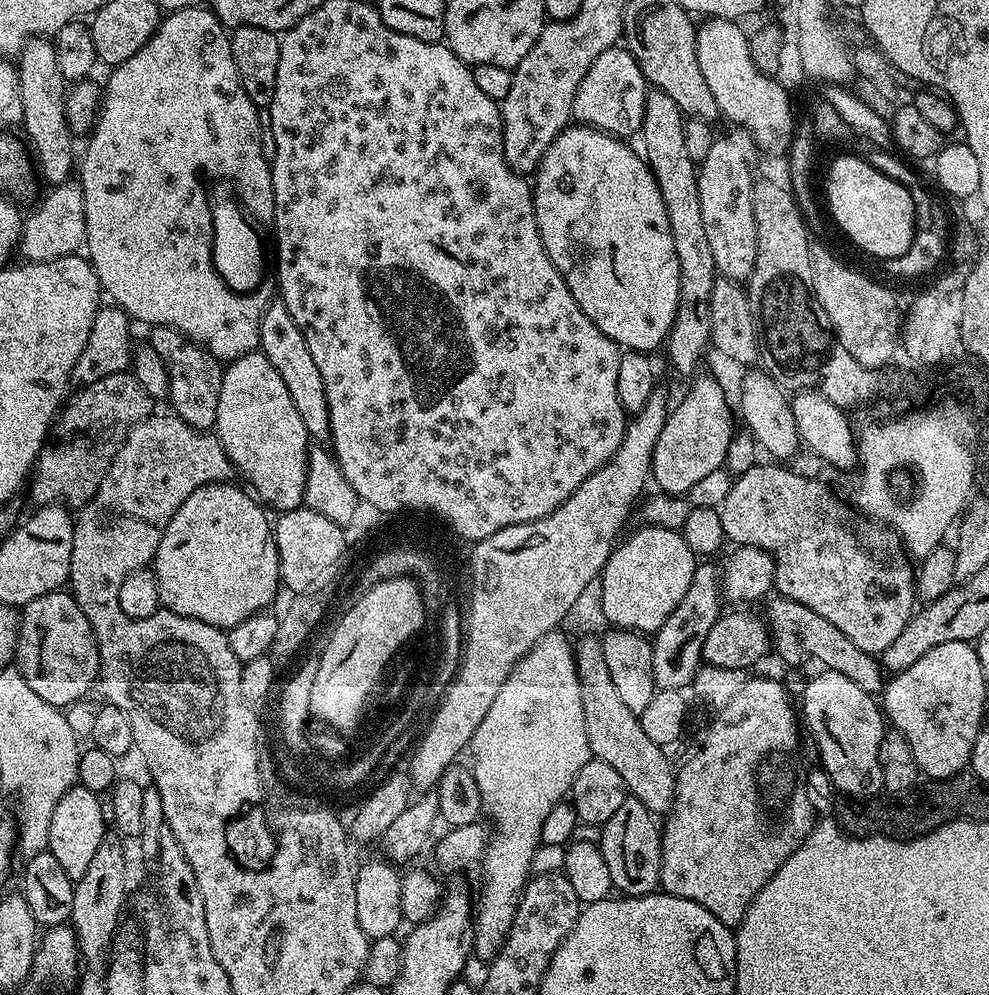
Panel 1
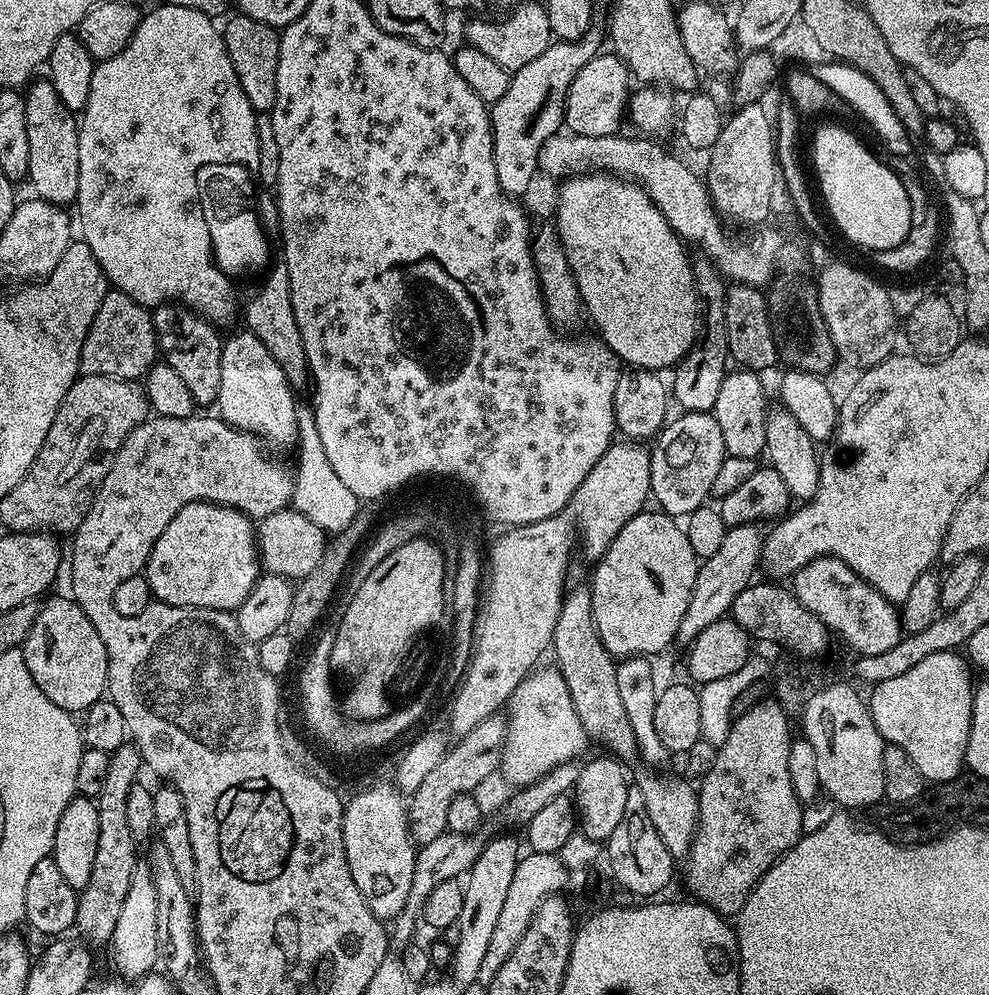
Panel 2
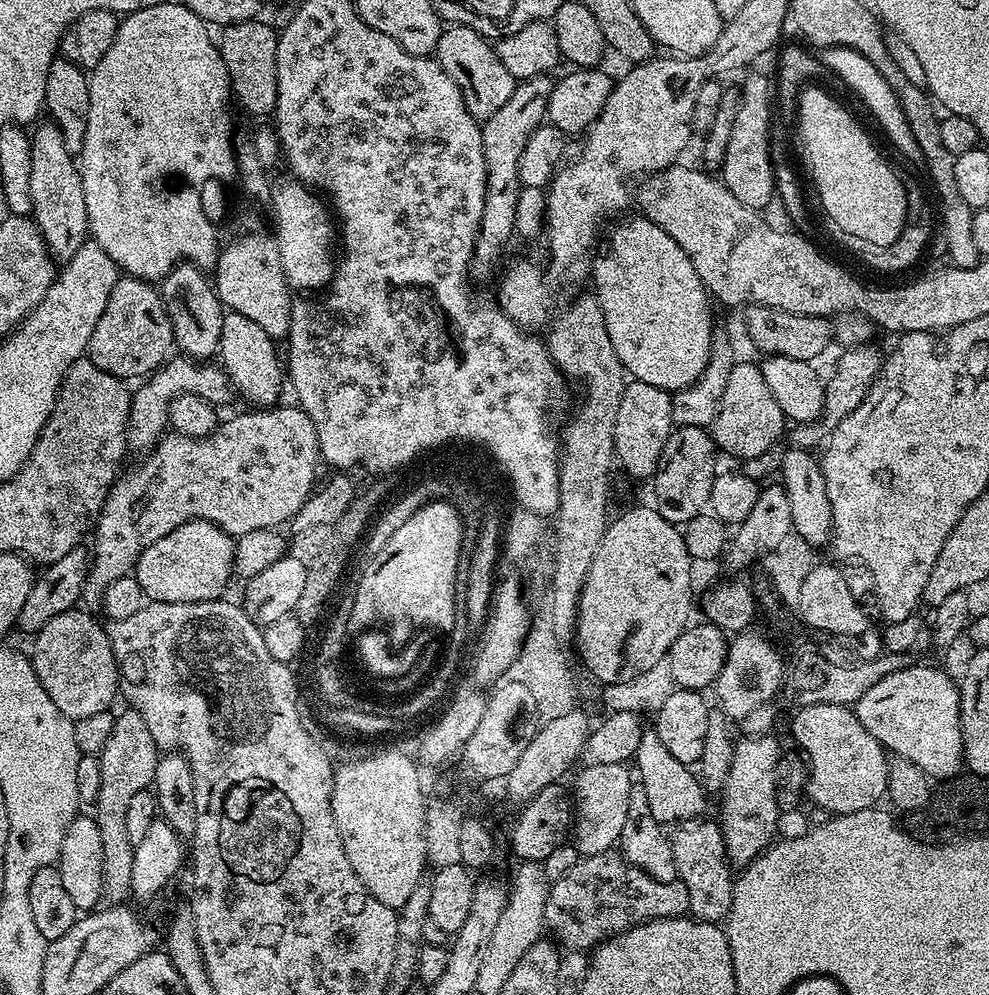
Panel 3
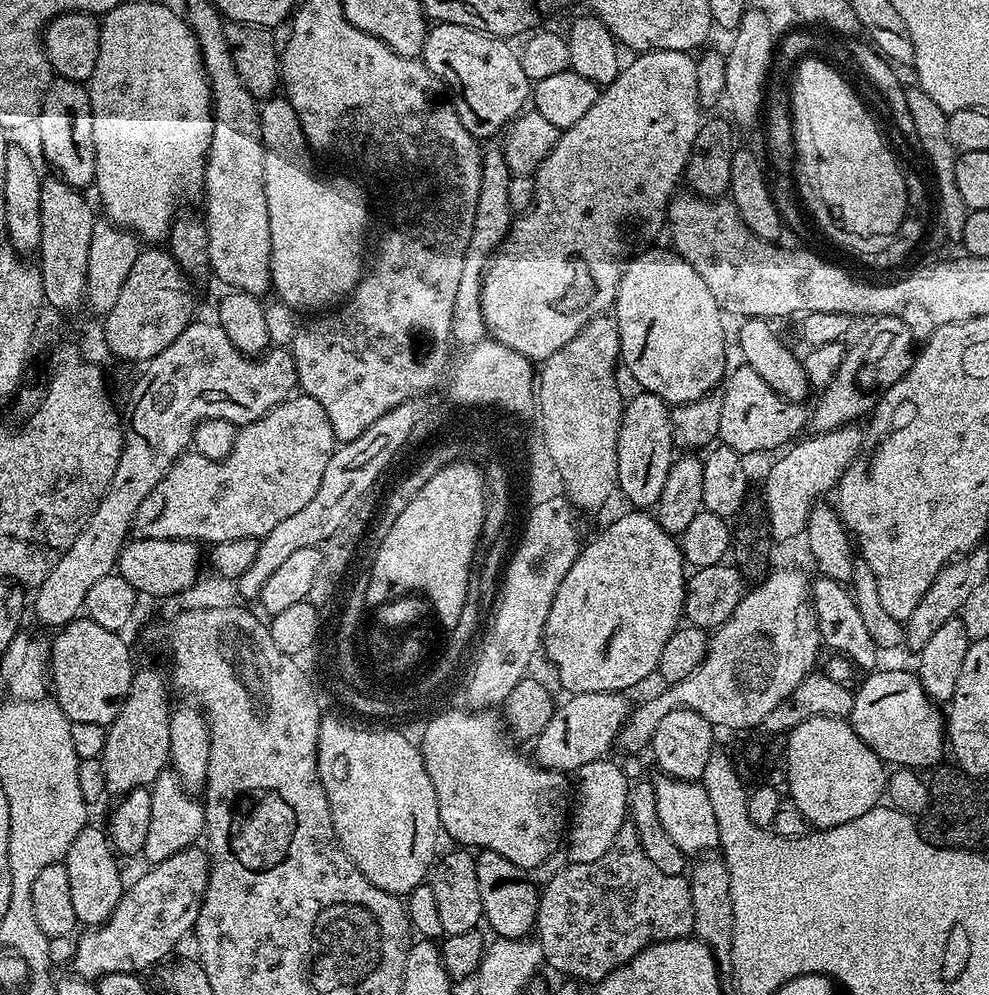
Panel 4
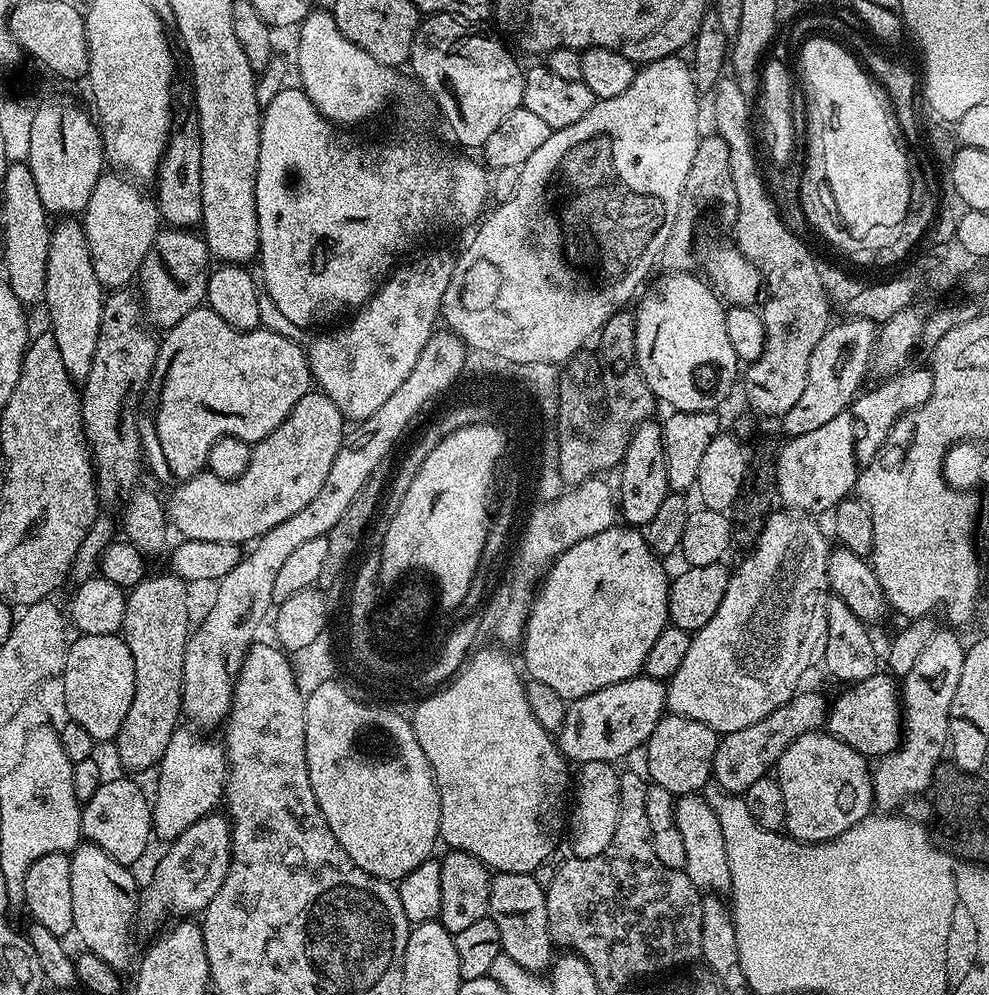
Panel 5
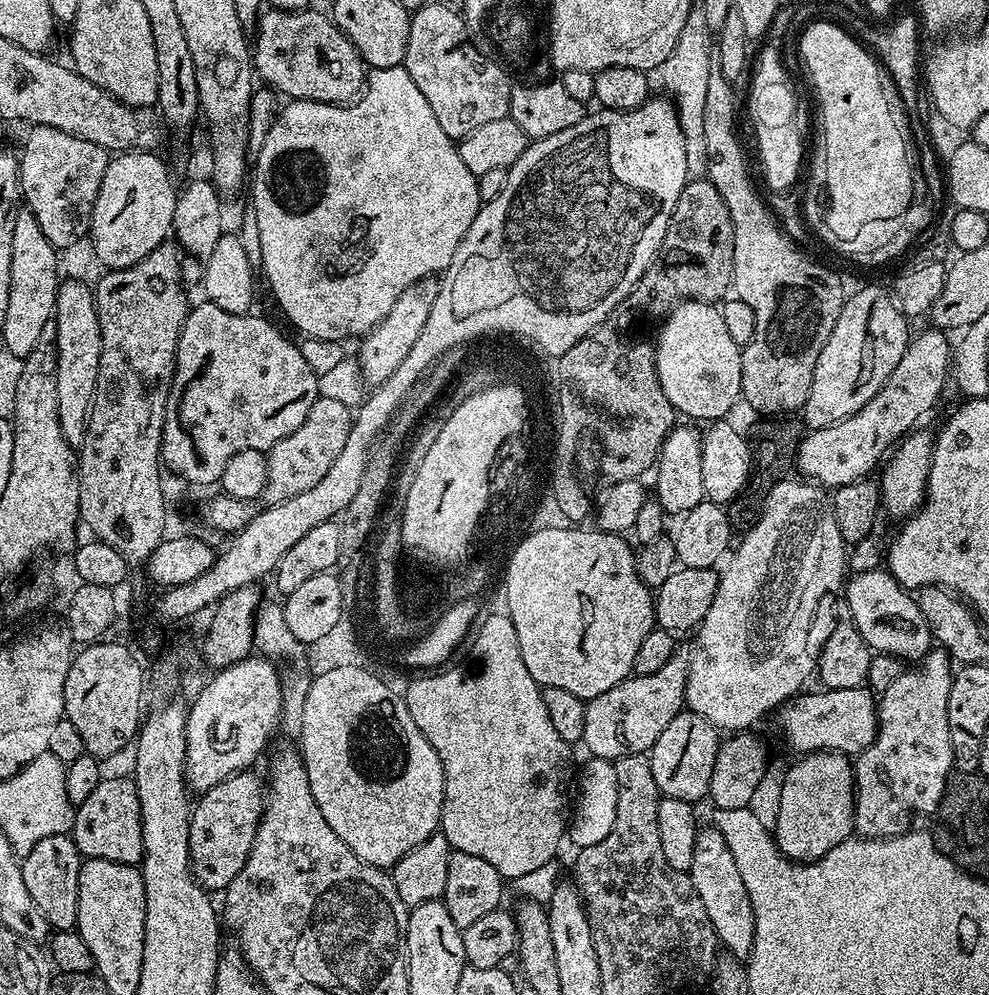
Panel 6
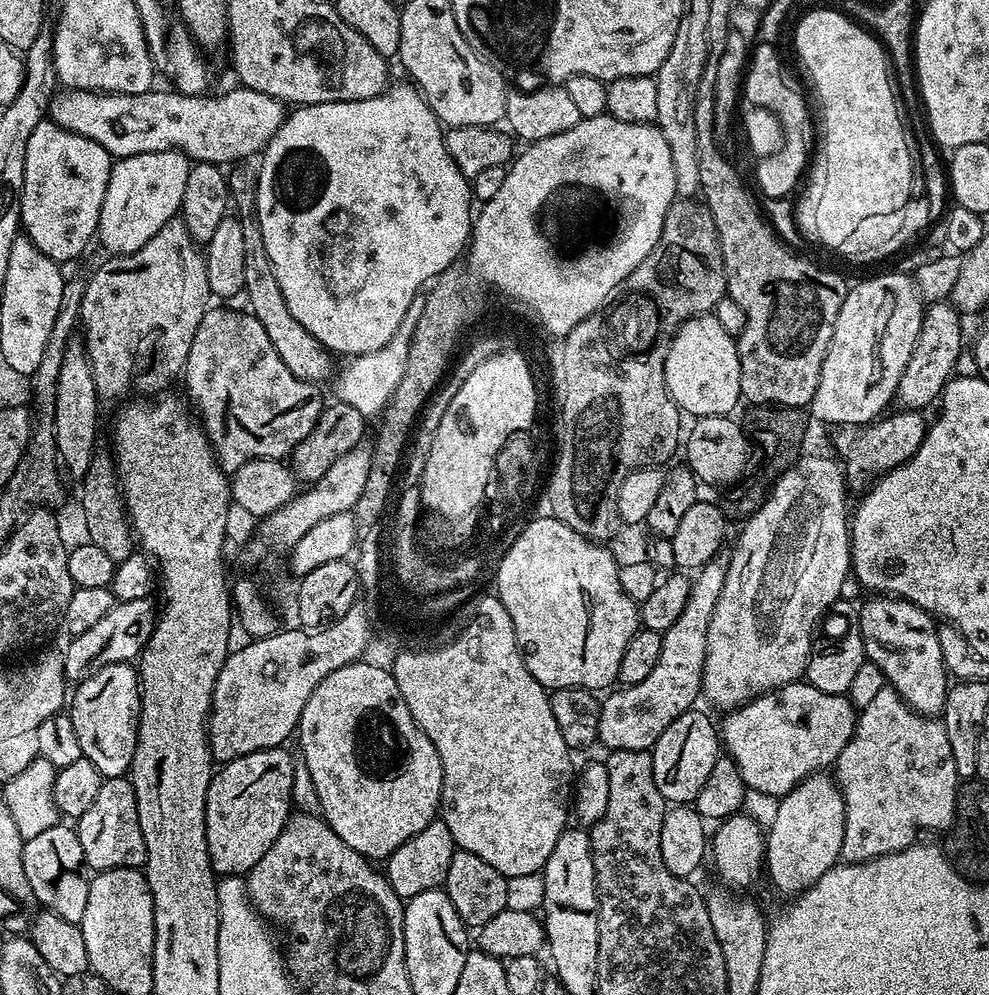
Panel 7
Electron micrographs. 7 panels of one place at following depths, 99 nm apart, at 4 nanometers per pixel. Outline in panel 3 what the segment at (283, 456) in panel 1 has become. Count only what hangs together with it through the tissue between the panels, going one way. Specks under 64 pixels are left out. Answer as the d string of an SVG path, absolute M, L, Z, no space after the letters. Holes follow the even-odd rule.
M228 312L222 322L222 338L220 339L220 350L218 353L219 363L222 365L224 372L228 376L233 389L245 400L245 405L255 406L257 409L265 409L275 405L276 400L280 396L280 387L285 387L286 376L282 371L282 360L276 357L277 341L270 338L270 334L266 334L266 330L262 330L262 326L258 326L258 322L254 322L251 318L246 318L243 314L237 312Z

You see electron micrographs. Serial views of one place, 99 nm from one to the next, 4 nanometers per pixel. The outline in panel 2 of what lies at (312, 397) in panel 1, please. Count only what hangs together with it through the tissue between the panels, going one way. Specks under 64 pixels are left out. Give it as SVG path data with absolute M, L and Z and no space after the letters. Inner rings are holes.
M283 262L271 265L268 277L260 284L260 289L248 300L248 305L243 305L242 316L247 331L254 333L258 342L274 354L274 362L282 366L282 374L286 374L288 385L294 390L307 389L310 384L306 350L302 346L302 334L298 330L298 318L294 318L294 306L290 302L290 278Z

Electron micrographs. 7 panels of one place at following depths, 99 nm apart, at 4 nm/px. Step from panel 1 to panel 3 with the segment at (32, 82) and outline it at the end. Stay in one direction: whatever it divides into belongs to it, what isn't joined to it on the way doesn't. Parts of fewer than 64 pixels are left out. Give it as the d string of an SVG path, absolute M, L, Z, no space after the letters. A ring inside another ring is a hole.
M51 122L39 124L30 132L30 216L35 220L53 261L67 262L74 258L74 254L78 254L78 246L82 246L90 236L86 194L82 194L82 178L77 157L70 150L66 150L66 142L62 142L58 126Z

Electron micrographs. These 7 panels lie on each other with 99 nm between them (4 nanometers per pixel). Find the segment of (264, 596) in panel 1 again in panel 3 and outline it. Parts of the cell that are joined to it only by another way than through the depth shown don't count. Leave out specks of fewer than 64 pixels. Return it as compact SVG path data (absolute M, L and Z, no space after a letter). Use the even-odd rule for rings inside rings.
M191 520L178 530L170 530L166 538L158 538L154 546L146 546L146 550L138 558L134 575L138 586L142 586L145 597L149 601L157 600L160 606L191 606L207 604L210 600L221 599L228 588L228 583L234 580L234 550L236 545L233 537L223 532L217 524L209 520Z

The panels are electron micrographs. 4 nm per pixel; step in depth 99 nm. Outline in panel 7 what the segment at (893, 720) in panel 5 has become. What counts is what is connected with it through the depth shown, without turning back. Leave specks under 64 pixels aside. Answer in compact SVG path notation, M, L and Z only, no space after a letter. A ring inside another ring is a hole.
M797 682L773 688L731 709L719 725L722 748L738 766L745 789L779 798L815 772L831 769L856 728L857 709L847 695L822 694L812 684Z

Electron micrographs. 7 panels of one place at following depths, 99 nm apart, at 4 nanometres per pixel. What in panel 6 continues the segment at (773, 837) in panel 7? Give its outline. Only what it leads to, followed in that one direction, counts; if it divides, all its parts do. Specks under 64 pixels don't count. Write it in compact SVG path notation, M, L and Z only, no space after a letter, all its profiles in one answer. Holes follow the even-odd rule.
M810 752L796 758L780 784L780 813L776 816L774 835L780 853L790 860L807 862L822 858L834 846L849 839L856 819L856 773L854 764L842 752Z

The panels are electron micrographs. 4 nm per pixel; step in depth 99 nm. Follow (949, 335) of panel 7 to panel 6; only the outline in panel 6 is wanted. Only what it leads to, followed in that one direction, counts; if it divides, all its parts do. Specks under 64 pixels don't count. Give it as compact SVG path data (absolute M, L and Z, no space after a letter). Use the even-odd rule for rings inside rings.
M928 326L925 332L920 332L917 336L915 333L908 341L908 349L904 351L902 362L894 366L894 374L886 378L882 390L878 390L878 394L874 394L874 398L870 398L870 402L866 402L862 410L858 410L853 416L846 417L845 420L839 420L836 424L809 431L801 439L800 448L796 452L794 464L797 469L800 467L799 475L811 478L828 490L835 490L856 480L865 479L871 473L868 471L876 463L877 467L885 459L889 449L913 431L919 425L916 423L939 402L940 395L944 392L944 383L947 385L950 380L950 361L954 351L950 340L948 344L944 336L947 335L935 326Z

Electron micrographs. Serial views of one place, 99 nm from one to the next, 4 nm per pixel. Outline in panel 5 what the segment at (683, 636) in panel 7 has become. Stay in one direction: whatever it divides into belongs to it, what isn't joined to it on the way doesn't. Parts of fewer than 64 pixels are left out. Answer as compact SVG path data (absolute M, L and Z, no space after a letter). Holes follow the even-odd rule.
M643 674L594 690L594 694L586 694L568 704L558 733L560 750L569 761L576 760L577 765L603 760L617 762L635 748L643 749L647 745L667 707L665 681L652 680Z

